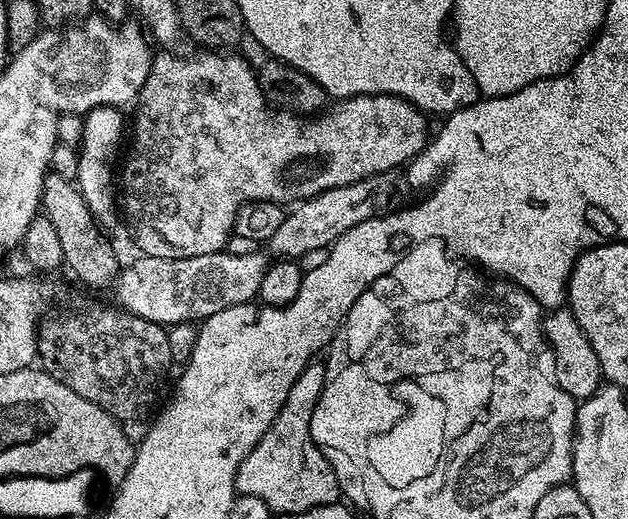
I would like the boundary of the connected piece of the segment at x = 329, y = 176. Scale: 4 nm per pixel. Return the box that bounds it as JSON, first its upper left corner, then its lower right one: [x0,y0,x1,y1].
[119,51,431,261]

